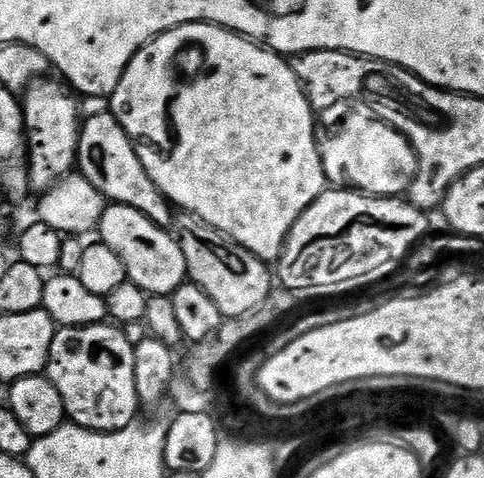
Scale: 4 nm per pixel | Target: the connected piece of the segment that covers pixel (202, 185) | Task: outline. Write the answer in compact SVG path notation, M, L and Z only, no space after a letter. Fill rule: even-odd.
M218 24L172 28L166 33L165 42L169 46L183 46L173 62L177 82L187 78L189 70L201 64L201 52L197 52L195 48L197 42L219 42L219 46L227 42L227 58L231 60L231 88L227 88L227 108L219 116L219 130L155 130L153 120L145 120L139 96L135 92L135 82L139 80L139 74L145 74L145 52L142 48L137 51L135 58L131 58L127 70L123 70L123 78L119 78L119 86L115 86L113 95L108 97L109 111L119 122L119 126L123 126L127 138L131 138L136 159L143 166L143 170L147 170L147 178L155 182L157 189L165 195L165 199L174 209L182 208L182 213L207 222L209 227L216 232L222 232L260 260L276 262L303 210L307 210L307 206L311 206L315 198L327 191L319 136L317 140L317 132L313 129L315 109L309 104L305 91L301 89L292 63L286 57L248 40L246 36L220 28Z

